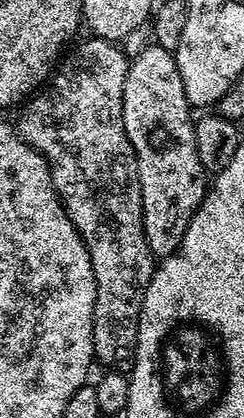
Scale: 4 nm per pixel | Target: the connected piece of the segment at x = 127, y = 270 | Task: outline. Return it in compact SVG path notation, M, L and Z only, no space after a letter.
M90 38L67 61L64 59L62 63L54 69L53 75L50 77L49 83L42 90L36 91L22 105L19 120L17 119L17 131L19 137L29 146L33 146L33 150L37 150L47 159L47 165L51 171L51 181L55 187L55 192L59 195L59 199L63 201L63 209L67 211L67 216L73 222L73 226L81 234L81 238L85 242L85 246L89 250L89 258L93 266L93 274L95 275L95 305L93 306L93 350L95 351L95 360L98 363L107 365L108 369L115 370L132 359L135 355L135 347L137 346L137 334L139 333L139 319L141 318L141 306L145 298L145 290L149 286L149 282L153 278L157 267L157 257L152 254L147 245L145 238L145 226L143 225L143 203L141 202L141 182L137 174L137 158L133 146L129 142L129 138L125 134L125 126L123 125L123 95L125 94L125 78L127 77L127 65L129 57L118 43L109 40L100 40L98 38Z

